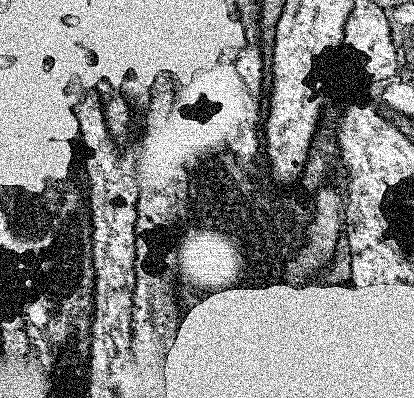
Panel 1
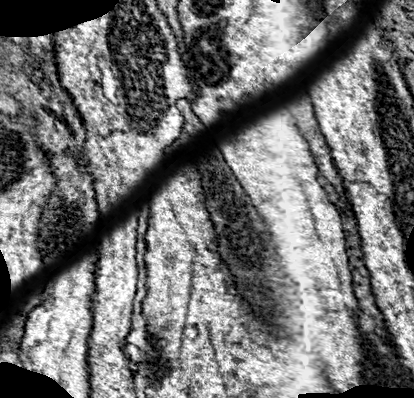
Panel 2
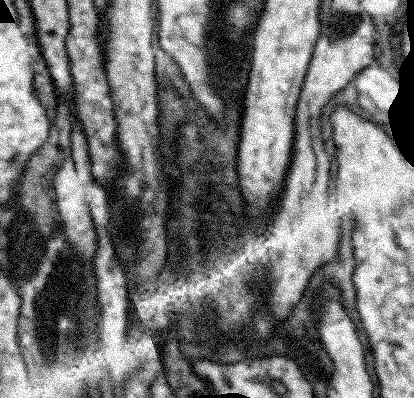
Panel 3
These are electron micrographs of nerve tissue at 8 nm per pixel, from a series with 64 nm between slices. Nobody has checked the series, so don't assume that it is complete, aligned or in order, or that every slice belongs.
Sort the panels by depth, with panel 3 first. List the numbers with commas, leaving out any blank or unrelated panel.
3, 1, 2

